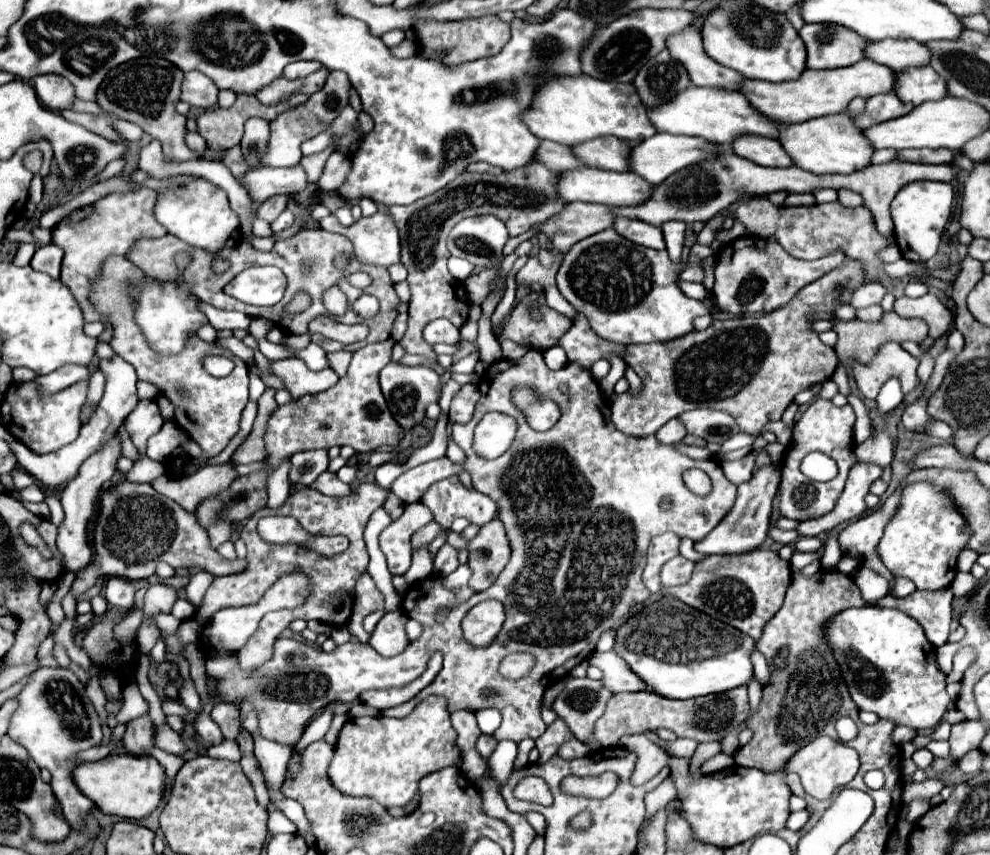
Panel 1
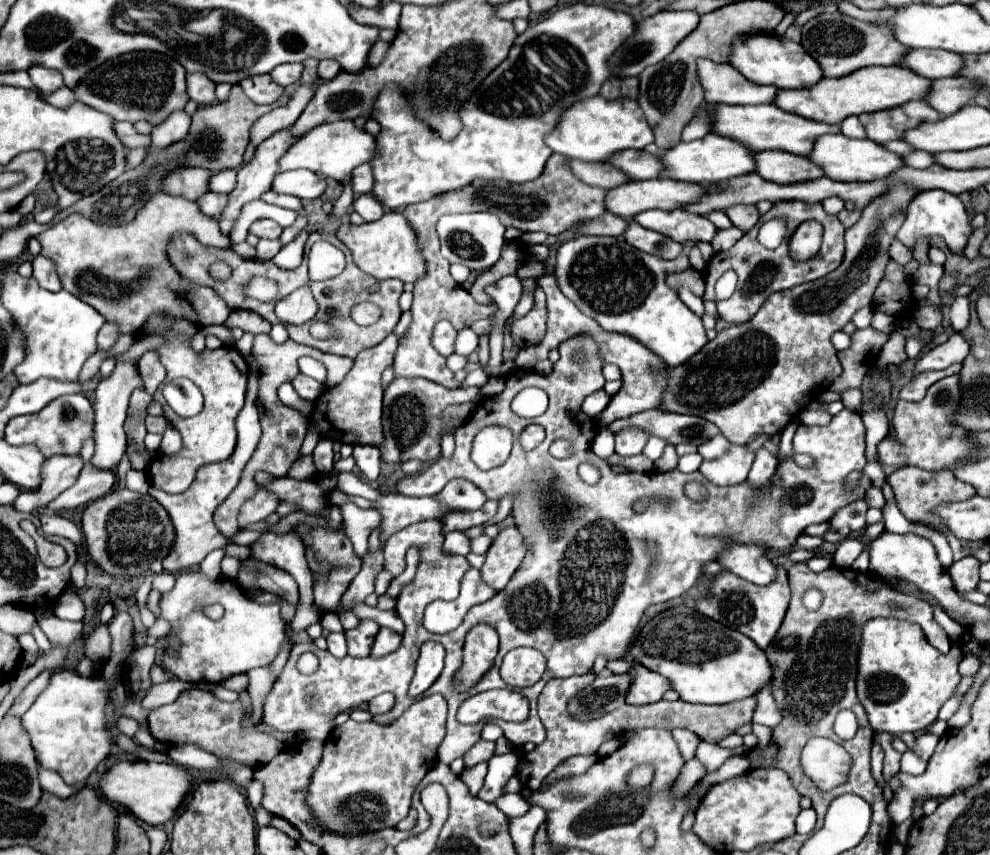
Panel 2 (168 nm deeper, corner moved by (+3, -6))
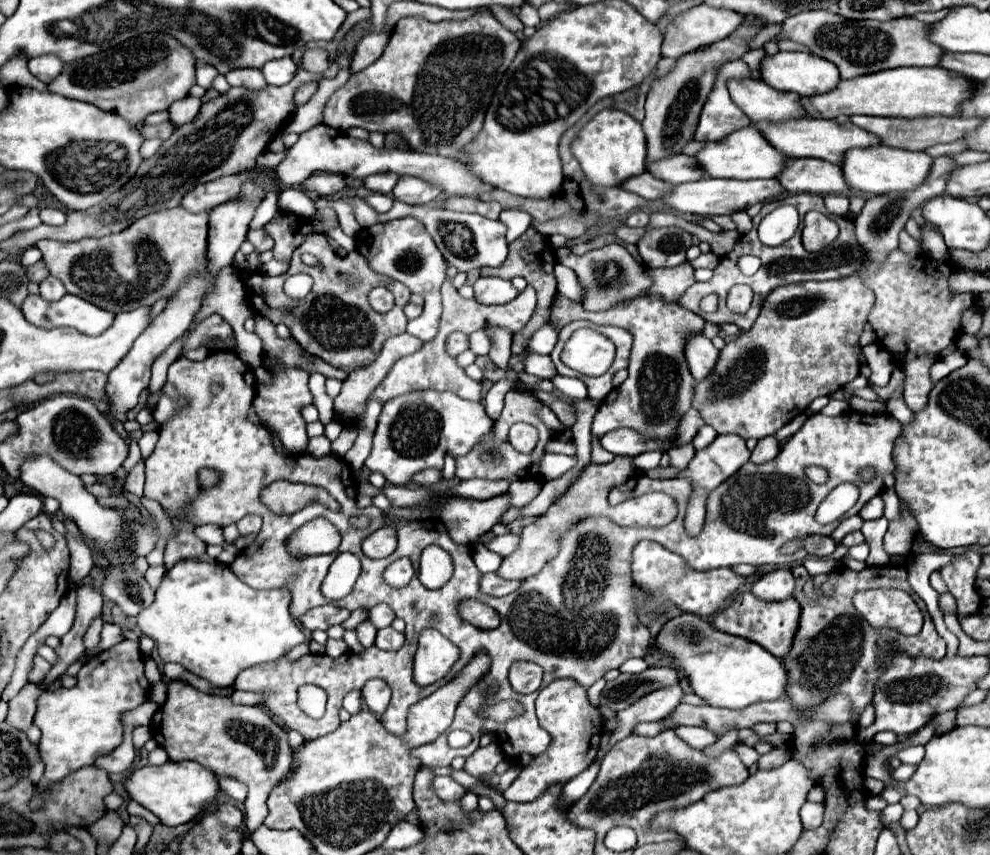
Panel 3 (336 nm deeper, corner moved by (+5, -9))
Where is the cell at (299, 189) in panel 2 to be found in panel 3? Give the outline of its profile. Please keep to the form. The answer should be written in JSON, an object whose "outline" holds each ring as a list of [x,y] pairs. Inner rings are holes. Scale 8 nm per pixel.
{"outline":[[[312,174],[302,182],[306,192],[314,192],[316,196],[332,196],[334,192],[344,188],[344,176],[334,174]]]}

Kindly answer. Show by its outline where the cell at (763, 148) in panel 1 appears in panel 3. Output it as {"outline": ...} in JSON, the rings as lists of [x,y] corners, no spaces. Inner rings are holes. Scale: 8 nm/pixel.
{"outline":[[[790,158],[784,170],[776,176],[788,192],[810,194],[838,194],[848,192],[838,164],[830,164],[816,158]]]}

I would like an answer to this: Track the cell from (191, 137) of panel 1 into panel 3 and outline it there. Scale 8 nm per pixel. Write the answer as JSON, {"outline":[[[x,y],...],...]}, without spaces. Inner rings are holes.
{"outline":[[[186,96],[168,108],[168,114],[170,114],[168,120],[174,124],[174,128],[180,128],[182,124],[188,124],[190,120],[194,120],[194,116],[198,114],[198,108],[200,108],[200,98]]]}

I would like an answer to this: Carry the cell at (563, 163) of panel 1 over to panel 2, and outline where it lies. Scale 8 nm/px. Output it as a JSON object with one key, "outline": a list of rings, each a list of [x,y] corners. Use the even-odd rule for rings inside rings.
{"outline":[[[572,159],[570,165],[578,179],[586,181],[588,185],[602,187],[602,189],[614,189],[630,181],[630,177],[624,171],[616,169],[610,163],[584,163],[584,161]]]}

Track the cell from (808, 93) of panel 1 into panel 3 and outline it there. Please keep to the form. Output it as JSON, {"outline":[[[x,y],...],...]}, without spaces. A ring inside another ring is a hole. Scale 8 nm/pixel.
{"outline":[[[892,68],[874,74],[862,74],[852,80],[840,80],[838,86],[830,92],[800,98],[802,108],[810,118],[838,118],[840,114],[868,114],[868,116],[900,116],[900,118],[916,118],[916,116],[956,116],[958,106],[964,98],[968,98],[974,90],[974,84],[966,78],[954,76],[944,68]]]}

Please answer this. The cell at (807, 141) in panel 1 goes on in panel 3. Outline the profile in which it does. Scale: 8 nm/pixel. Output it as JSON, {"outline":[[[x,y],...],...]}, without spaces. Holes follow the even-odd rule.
{"outline":[[[870,146],[870,148],[852,148],[846,152],[844,162],[840,164],[846,184],[852,190],[868,192],[868,194],[886,194],[886,192],[908,192],[918,188],[930,172],[932,158],[926,152],[910,152],[890,146]]]}

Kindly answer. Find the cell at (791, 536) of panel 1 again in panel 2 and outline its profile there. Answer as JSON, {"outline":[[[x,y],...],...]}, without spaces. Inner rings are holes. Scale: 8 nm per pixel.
{"outline":[[[800,535],[800,537],[798,537],[798,541],[796,541],[796,547],[800,547],[800,549],[808,549],[808,551],[814,551],[814,549],[818,549],[822,543],[824,543],[824,539],[822,539],[822,537]]]}

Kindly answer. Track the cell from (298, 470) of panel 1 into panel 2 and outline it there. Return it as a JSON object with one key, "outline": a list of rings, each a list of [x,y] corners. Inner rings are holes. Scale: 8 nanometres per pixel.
{"outline":[[[322,437],[320,443],[316,445],[314,453],[314,465],[320,473],[326,473],[332,469],[332,461],[334,461],[334,449],[332,449],[332,441],[328,441],[328,437]]]}

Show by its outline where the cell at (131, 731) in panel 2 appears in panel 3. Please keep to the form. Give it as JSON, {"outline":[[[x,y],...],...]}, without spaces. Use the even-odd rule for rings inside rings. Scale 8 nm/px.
{"outline":[[[140,726],[133,731],[133,744],[135,748],[141,749],[144,744],[152,738],[149,726]]]}

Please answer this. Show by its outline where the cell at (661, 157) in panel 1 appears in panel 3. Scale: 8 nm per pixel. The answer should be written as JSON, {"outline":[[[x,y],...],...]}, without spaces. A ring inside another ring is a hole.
{"outline":[[[746,126],[718,142],[706,142],[700,152],[694,156],[698,168],[710,178],[734,178],[734,180],[758,180],[758,178],[776,178],[782,170],[782,164],[788,156],[782,156],[772,148],[754,126]]]}

